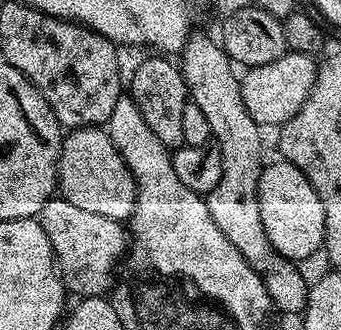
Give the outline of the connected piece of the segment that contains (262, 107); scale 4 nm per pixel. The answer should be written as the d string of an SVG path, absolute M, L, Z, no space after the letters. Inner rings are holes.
M293 52L281 54L276 60L272 60L272 64L249 67L240 78L244 108L248 108L248 116L252 116L252 120L256 120L262 128L280 128L285 122L292 120L292 116L300 112L304 100L308 100L312 92L318 67L319 63L311 55Z

